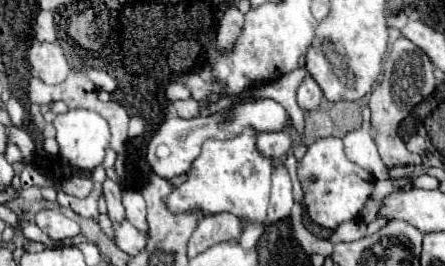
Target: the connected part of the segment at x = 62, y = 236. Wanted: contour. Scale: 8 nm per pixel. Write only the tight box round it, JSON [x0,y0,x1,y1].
[36,210,80,240]

